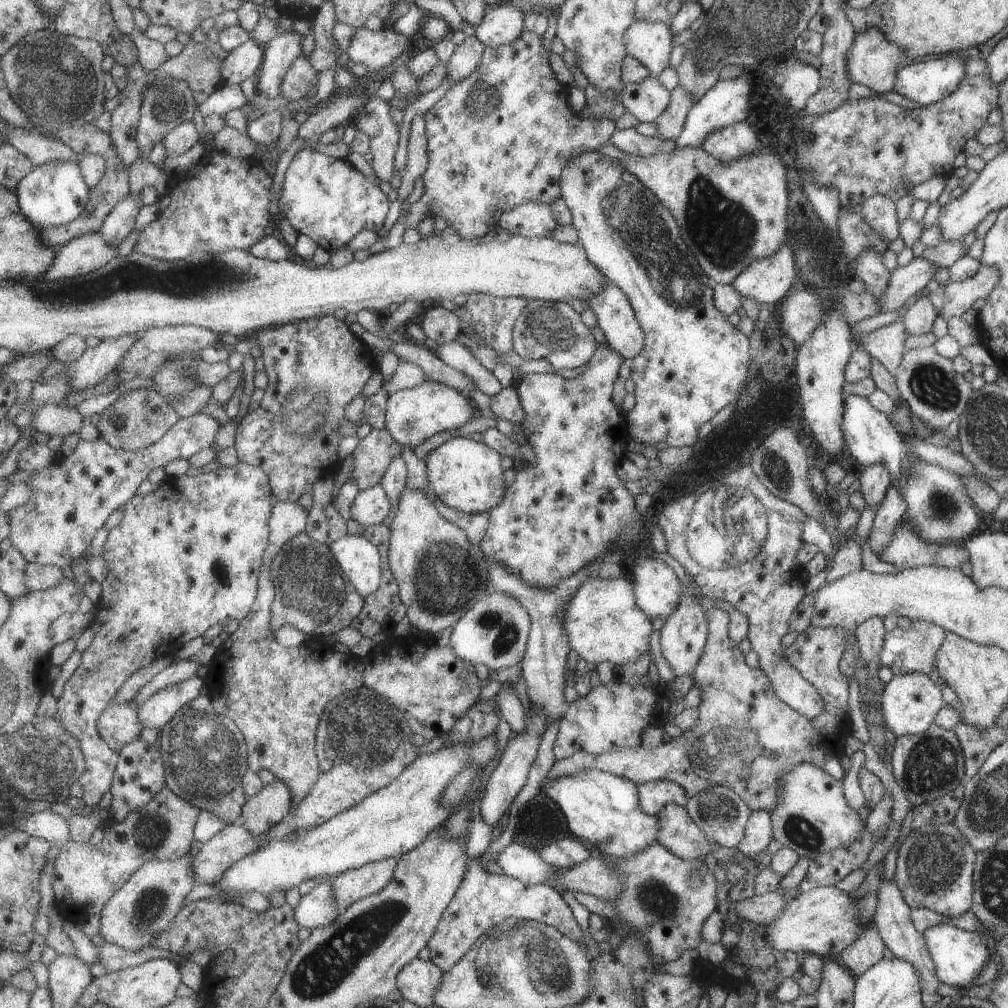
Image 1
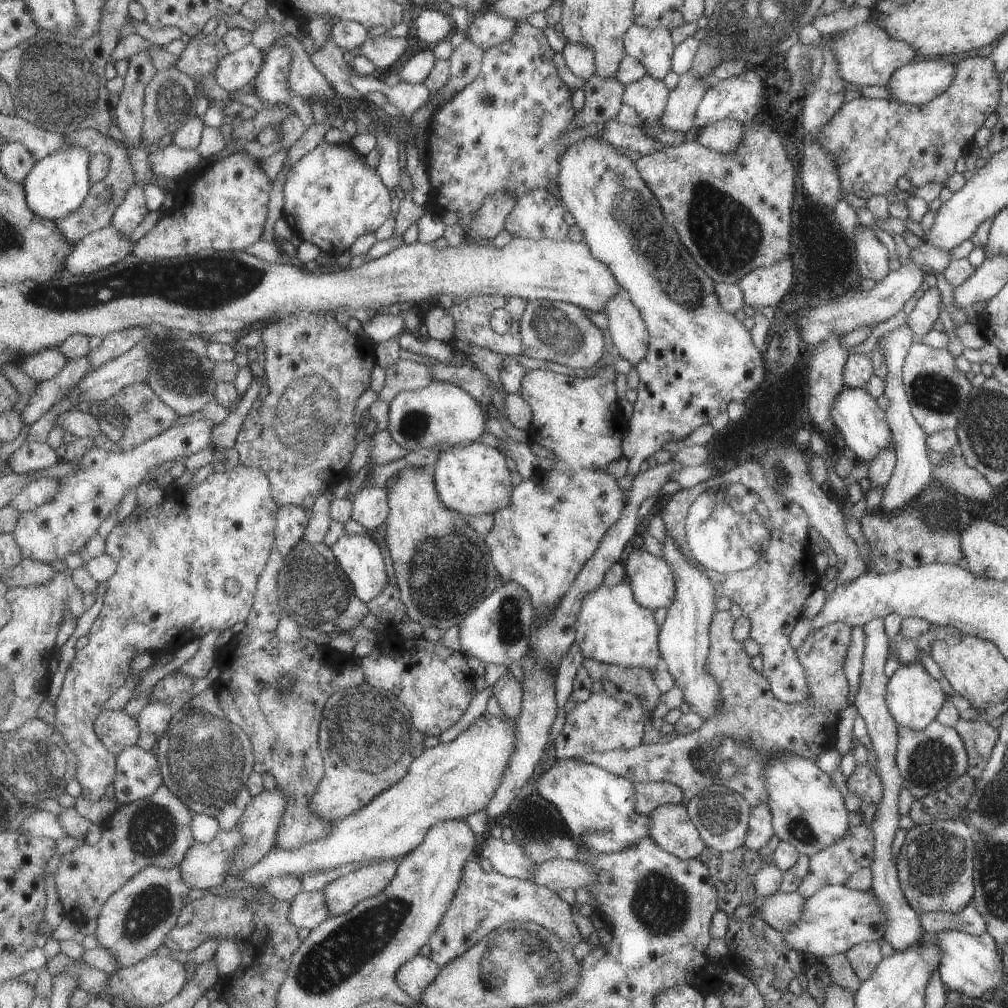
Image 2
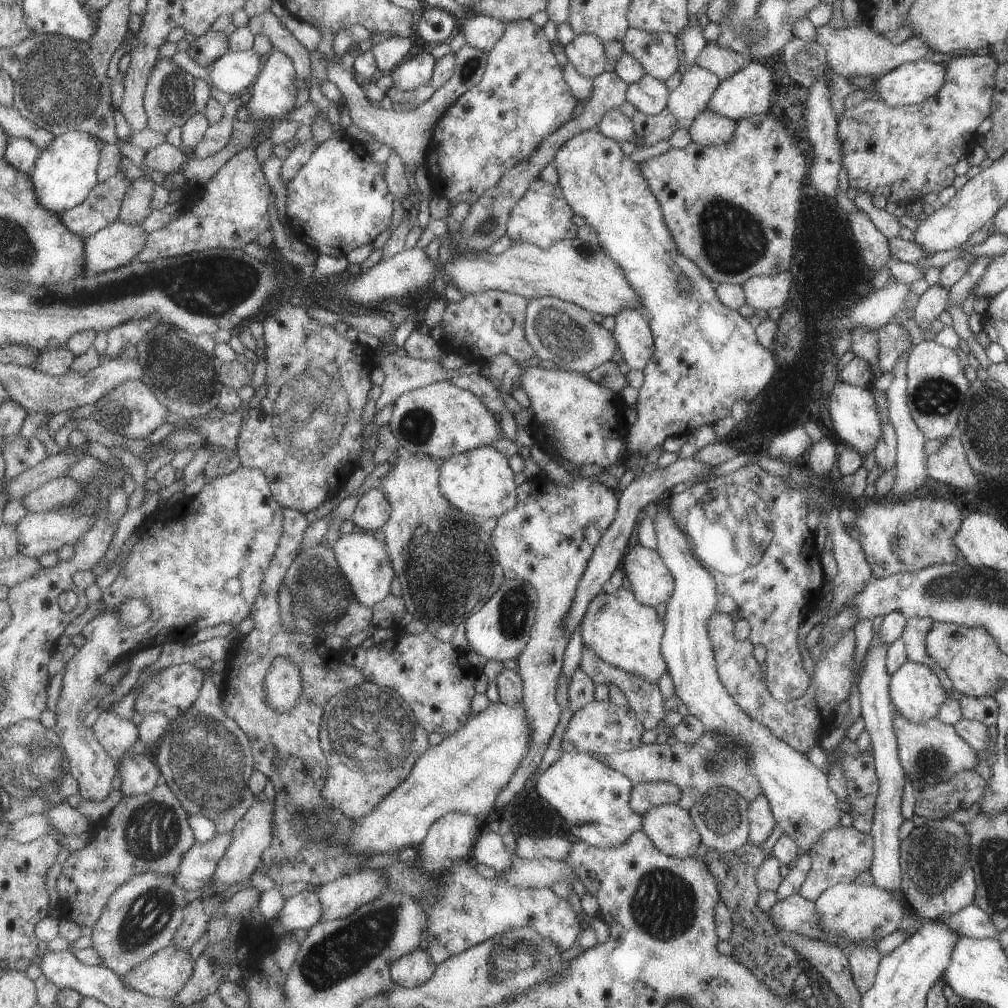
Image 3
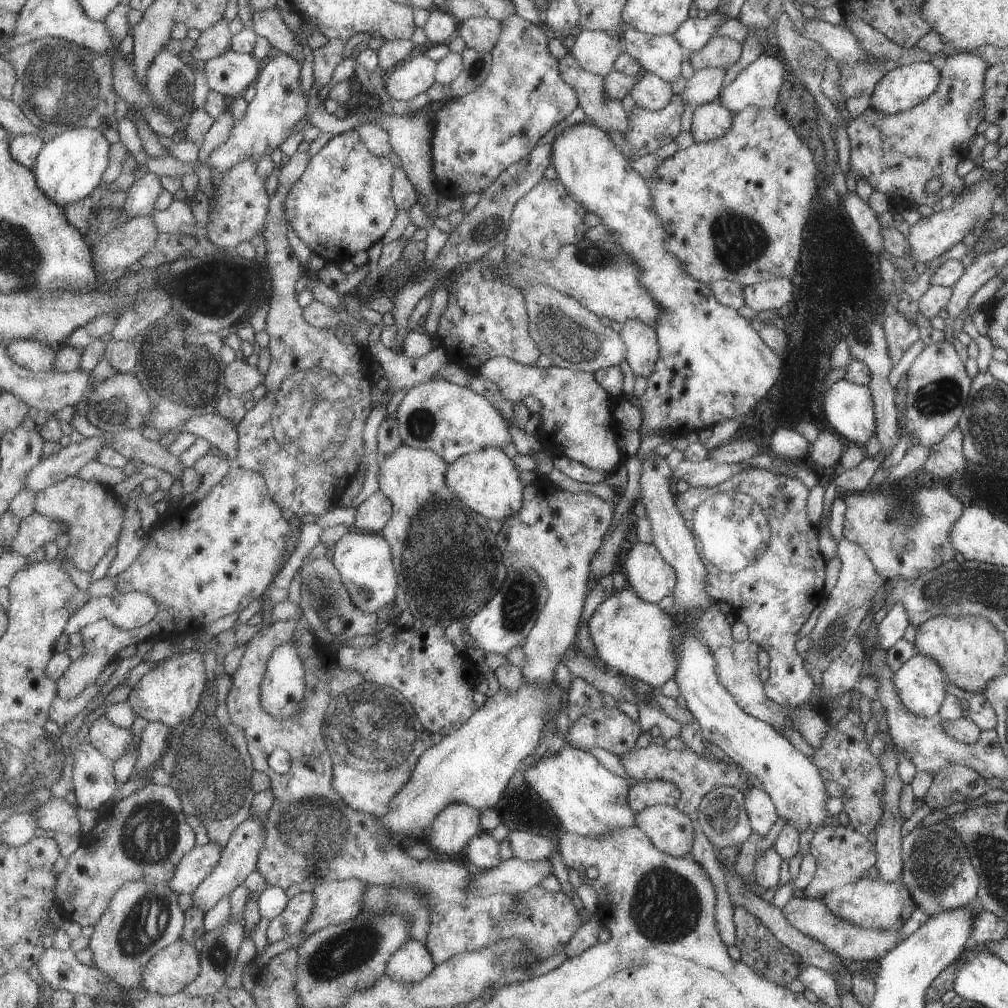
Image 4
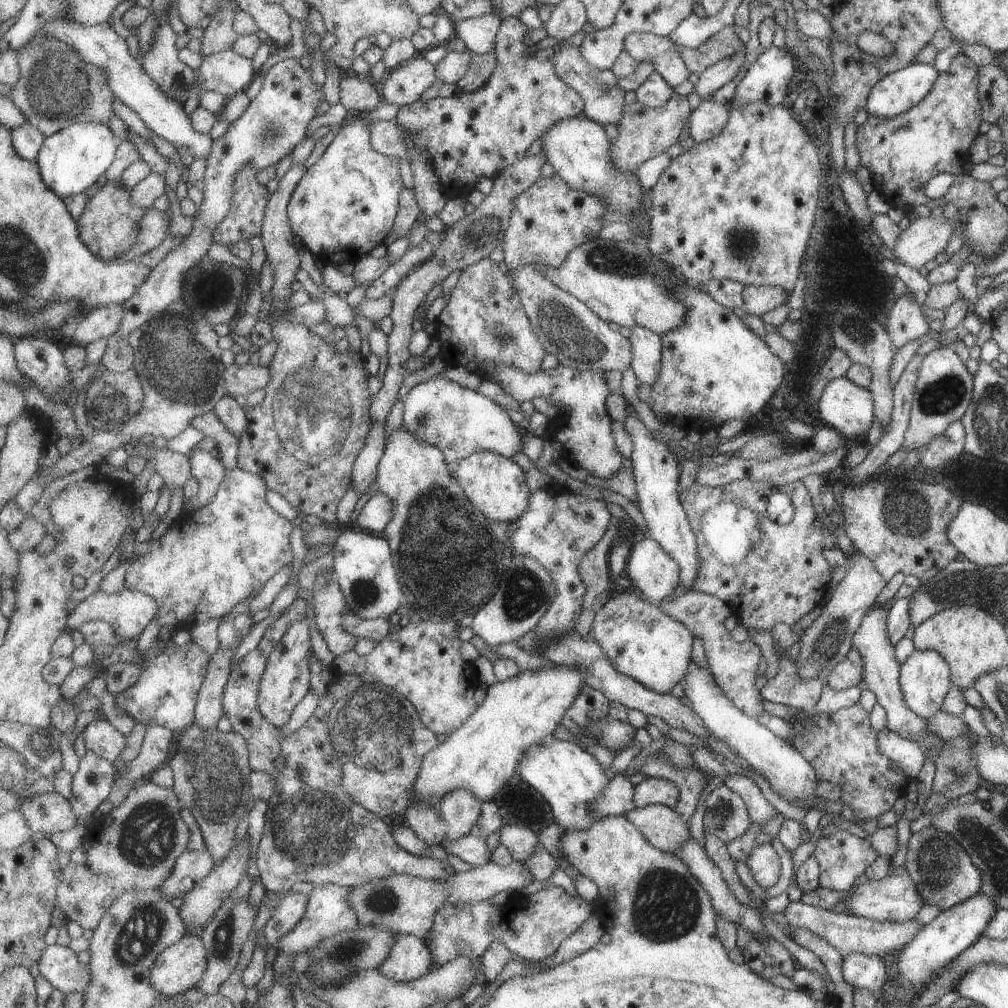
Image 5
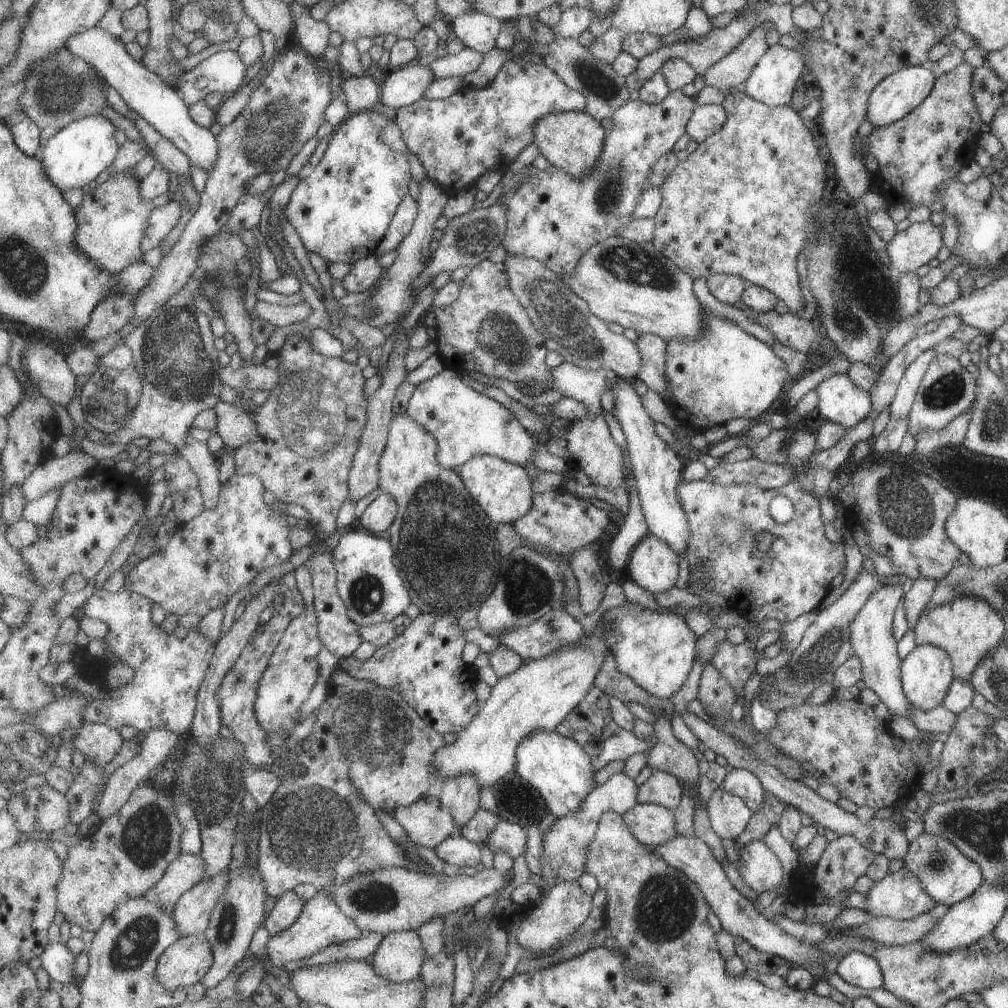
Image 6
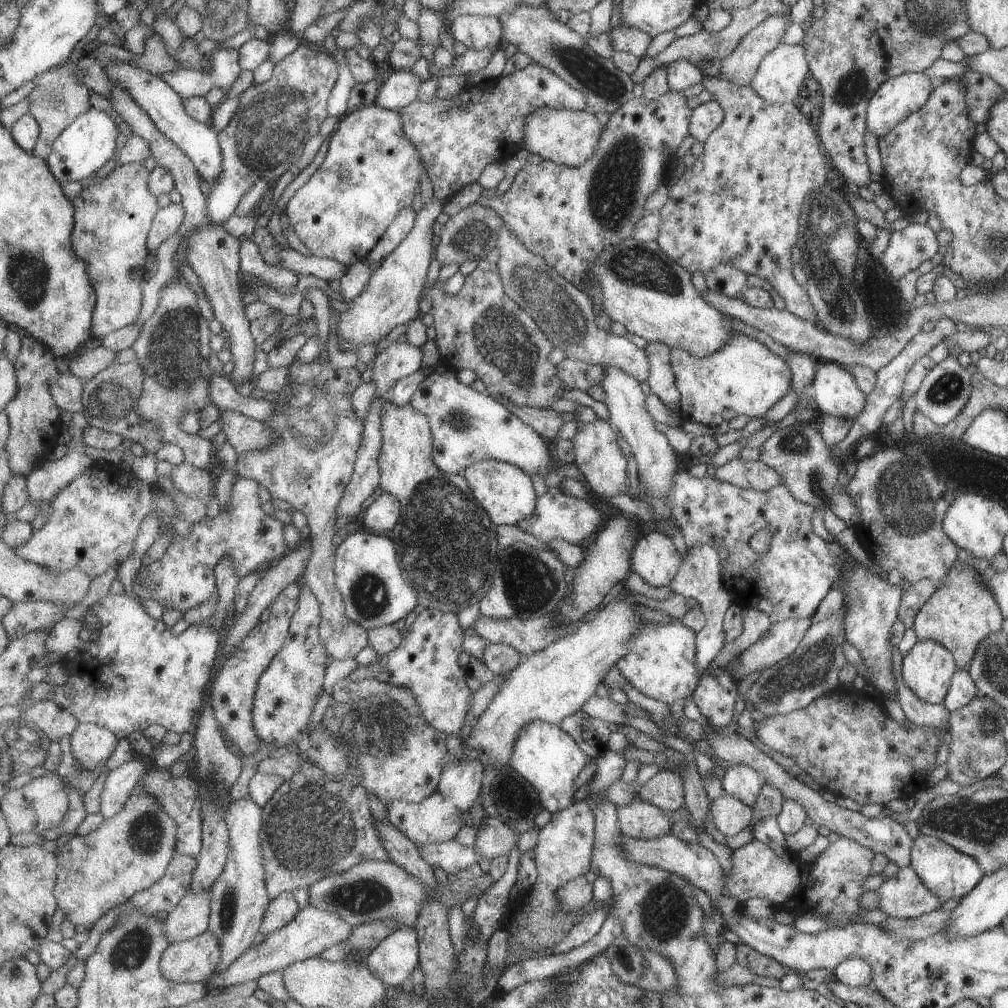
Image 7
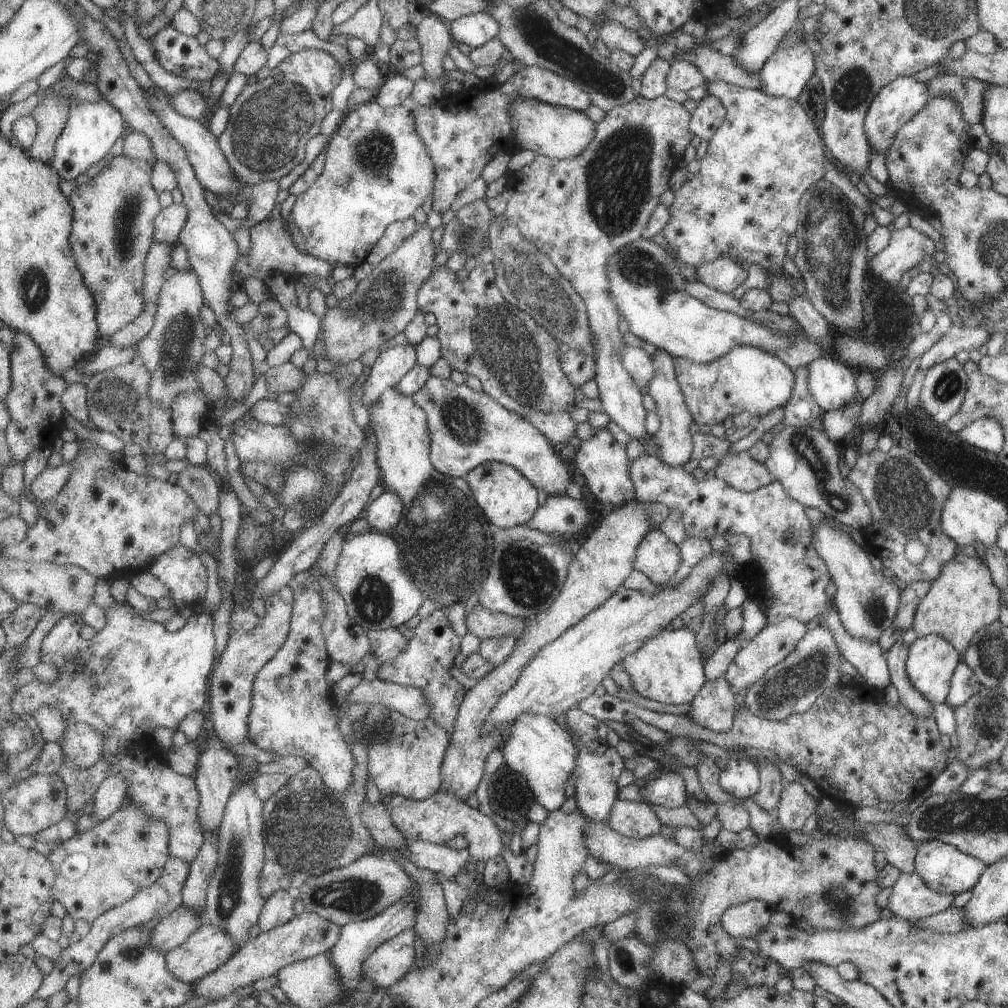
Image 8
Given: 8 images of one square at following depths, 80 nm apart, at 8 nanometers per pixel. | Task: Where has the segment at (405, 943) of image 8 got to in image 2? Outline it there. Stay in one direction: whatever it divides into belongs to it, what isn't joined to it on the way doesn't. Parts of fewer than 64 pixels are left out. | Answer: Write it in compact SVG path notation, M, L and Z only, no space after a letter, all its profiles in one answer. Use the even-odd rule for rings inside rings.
M417 954L398 972L397 983L400 984L401 990L409 994L409 997L422 1003L425 992L439 978L441 970L442 968L430 957Z

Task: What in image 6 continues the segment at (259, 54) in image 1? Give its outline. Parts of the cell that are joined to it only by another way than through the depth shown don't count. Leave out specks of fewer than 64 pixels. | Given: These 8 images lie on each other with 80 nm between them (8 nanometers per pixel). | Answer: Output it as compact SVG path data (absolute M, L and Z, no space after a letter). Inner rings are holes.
M218 51L195 66L193 72L182 74L178 91L189 106L211 93L229 97L245 84L248 68L237 51Z

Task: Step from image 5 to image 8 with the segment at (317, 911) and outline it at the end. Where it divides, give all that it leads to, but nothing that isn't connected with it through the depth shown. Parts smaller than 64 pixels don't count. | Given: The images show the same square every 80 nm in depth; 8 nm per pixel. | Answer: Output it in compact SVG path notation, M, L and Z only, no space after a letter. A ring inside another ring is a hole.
M304 911L287 924L260 932L235 952L229 962L221 965L215 972L206 974L200 981L193 984L196 999L201 1003L221 999L233 994L234 990L255 984L259 978L276 975L289 963L329 953L336 942L340 940L341 929L341 925L327 920L317 913Z

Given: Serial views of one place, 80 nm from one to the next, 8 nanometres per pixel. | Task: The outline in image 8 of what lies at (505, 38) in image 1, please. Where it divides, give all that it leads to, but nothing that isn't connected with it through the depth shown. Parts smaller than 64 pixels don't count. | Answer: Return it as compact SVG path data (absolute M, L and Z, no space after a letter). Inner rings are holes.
M487 11L463 15L449 24L455 43L464 42L473 48L483 46L500 33L499 21Z

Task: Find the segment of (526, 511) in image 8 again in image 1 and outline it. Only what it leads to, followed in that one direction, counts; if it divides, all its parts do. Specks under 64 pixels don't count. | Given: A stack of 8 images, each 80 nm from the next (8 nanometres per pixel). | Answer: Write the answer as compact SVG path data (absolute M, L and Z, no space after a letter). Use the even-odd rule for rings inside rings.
M465 437L451 438L451 440L447 440L447 442L435 448L435 450L431 450L425 458L425 472L430 490L435 493L435 496L445 506L456 511L472 514L488 512L491 508L499 506L503 496L505 496L505 470L501 466L501 460L503 460L503 456L497 450L487 446L483 441L475 442L475 440Z

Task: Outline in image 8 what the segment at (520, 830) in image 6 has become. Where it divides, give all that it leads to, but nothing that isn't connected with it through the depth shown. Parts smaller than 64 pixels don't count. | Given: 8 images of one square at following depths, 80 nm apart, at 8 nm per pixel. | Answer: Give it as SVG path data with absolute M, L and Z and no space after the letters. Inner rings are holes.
M441 790L423 800L395 795L385 802L396 827L409 841L427 841L443 845L448 840L463 835L469 839L468 849L475 860L483 859L486 861L497 855L501 856L503 852L505 844L503 844L503 838L501 838L502 832L491 819L491 815L482 814L467 802L460 801L460 798L454 792Z

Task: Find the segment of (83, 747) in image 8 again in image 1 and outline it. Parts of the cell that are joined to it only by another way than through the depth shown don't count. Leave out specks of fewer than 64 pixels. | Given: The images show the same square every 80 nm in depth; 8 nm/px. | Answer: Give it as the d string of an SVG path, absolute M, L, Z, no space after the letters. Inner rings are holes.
M131 699L124 703L113 703L102 714L98 726L99 734L111 746L121 753L129 742L140 738L143 724L139 719L140 705Z

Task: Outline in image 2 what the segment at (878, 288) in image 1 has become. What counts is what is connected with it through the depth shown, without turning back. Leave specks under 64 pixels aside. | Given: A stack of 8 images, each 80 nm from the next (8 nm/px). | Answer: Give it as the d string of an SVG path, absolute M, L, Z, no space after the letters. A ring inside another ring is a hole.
M857 225L852 232L856 251L855 265L862 279L877 282L889 273L888 253L875 234L865 226Z

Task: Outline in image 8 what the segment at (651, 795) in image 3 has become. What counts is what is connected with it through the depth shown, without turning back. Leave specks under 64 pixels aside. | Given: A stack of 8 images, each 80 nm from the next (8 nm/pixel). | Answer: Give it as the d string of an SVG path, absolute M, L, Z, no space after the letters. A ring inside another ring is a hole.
M667 771L654 779L649 779L638 791L649 804L659 804L666 809L674 809L685 804L684 780L677 772Z

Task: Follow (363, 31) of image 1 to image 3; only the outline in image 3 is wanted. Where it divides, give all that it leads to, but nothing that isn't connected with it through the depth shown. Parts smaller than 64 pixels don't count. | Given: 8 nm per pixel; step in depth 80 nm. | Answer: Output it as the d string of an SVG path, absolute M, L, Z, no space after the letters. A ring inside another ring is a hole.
M390 37L379 44L371 47L371 52L375 54L378 69L381 74L393 73L397 69L399 62L407 58L407 54L413 48L413 40L404 37Z

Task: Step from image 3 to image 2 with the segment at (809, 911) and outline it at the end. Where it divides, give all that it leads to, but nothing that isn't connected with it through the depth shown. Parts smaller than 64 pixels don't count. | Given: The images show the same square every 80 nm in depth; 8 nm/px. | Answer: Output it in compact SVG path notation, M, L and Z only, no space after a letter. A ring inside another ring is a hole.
M776 891L766 897L760 905L756 904L753 912L759 914L767 926L771 926L775 931L785 932L801 916L803 902L805 899L795 892Z

